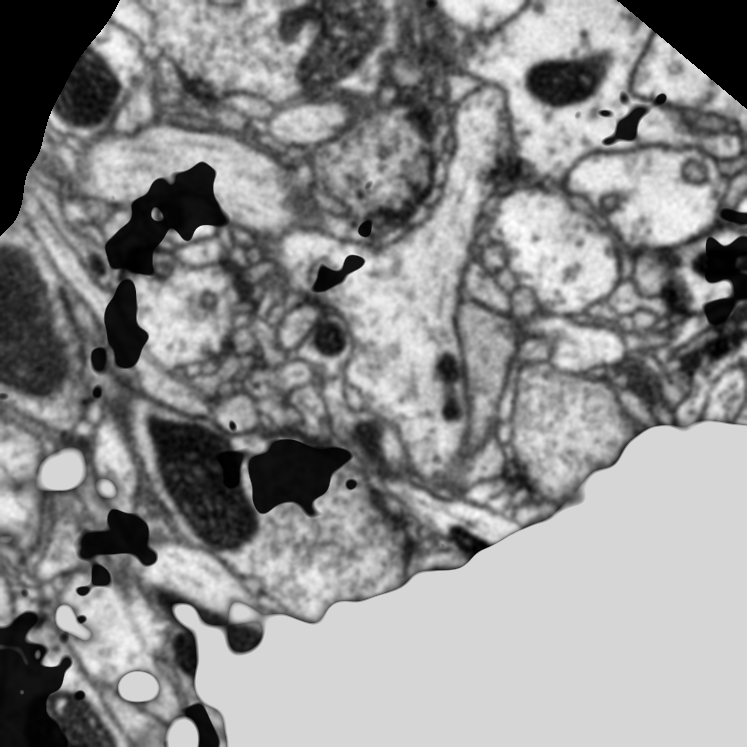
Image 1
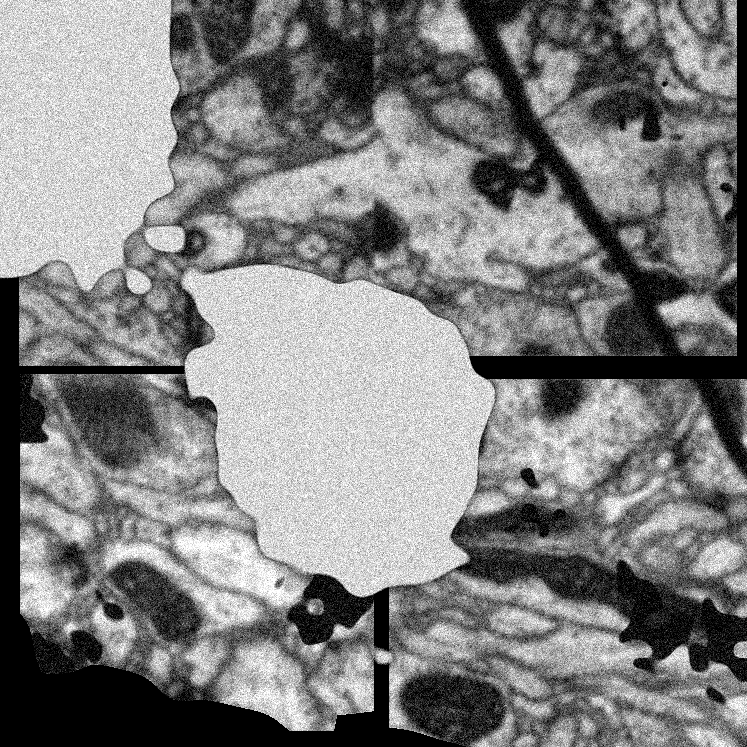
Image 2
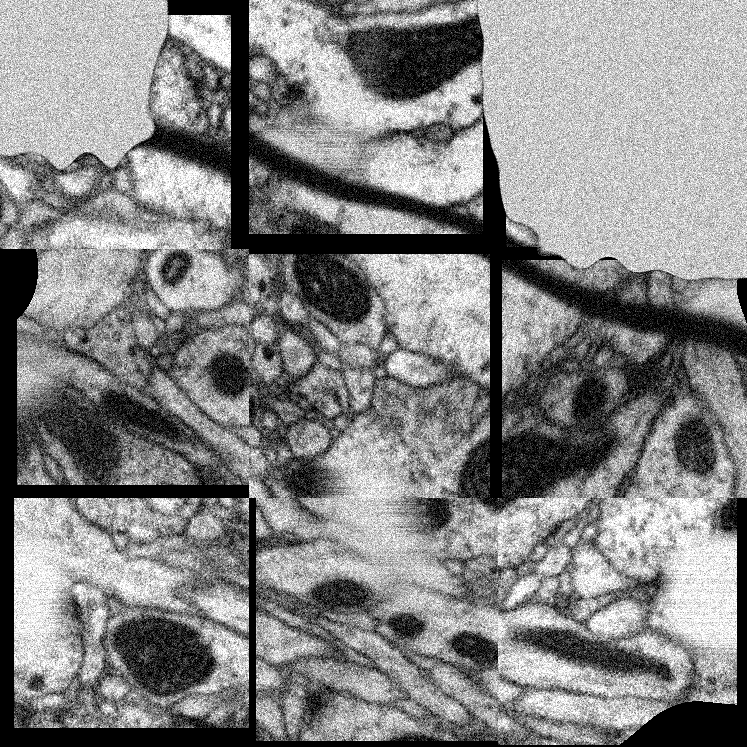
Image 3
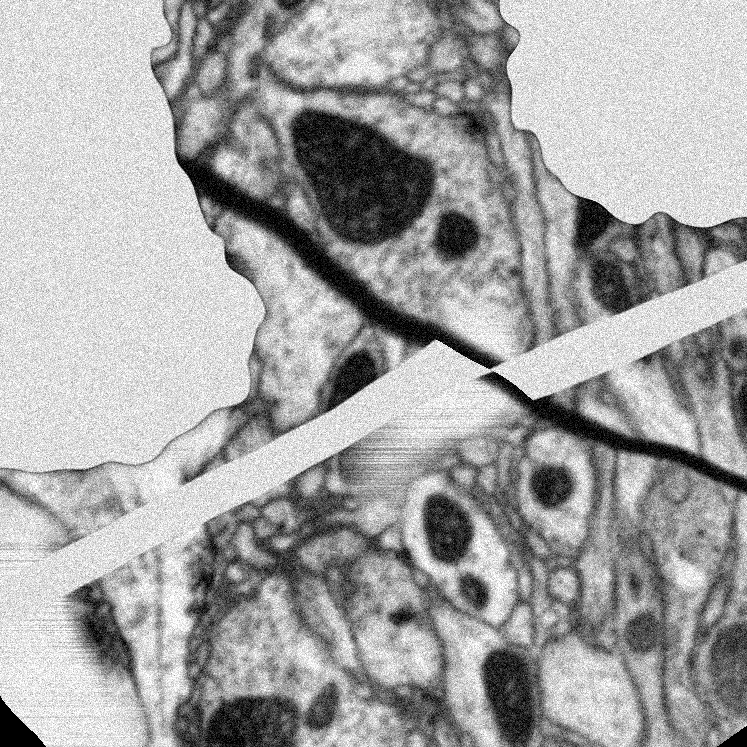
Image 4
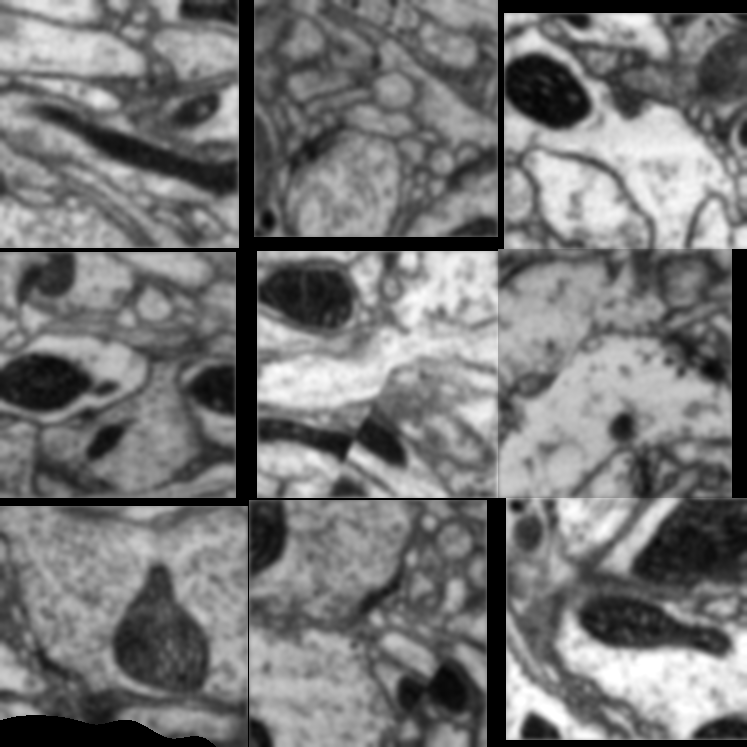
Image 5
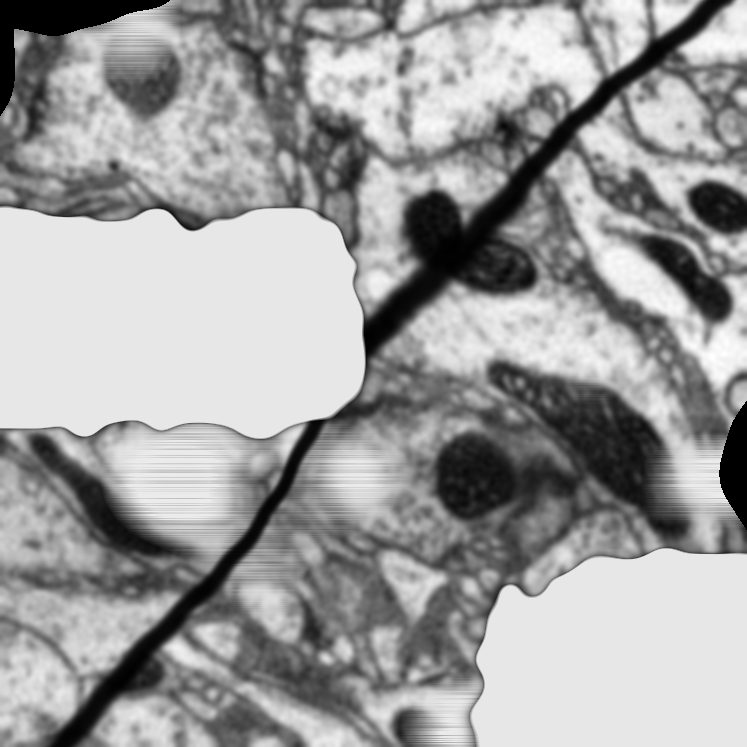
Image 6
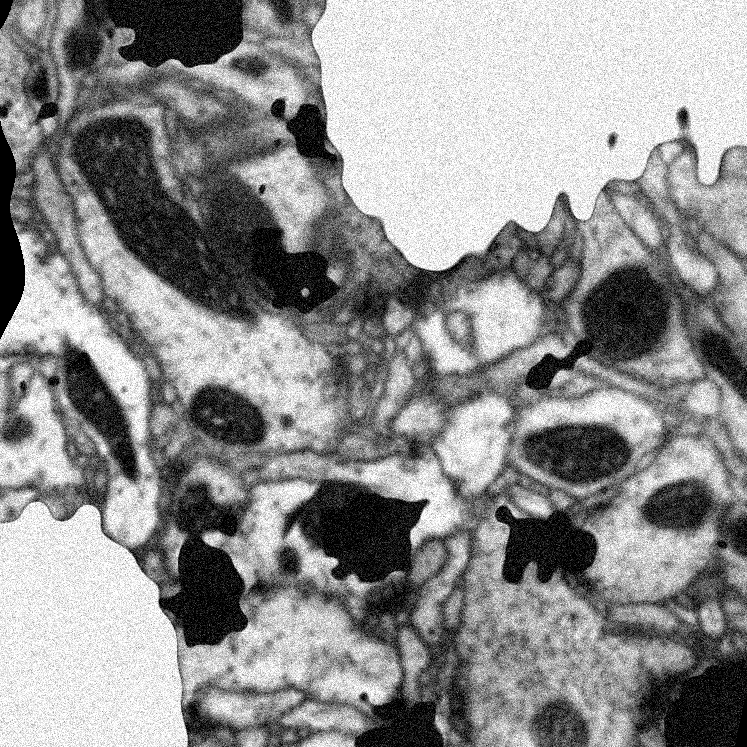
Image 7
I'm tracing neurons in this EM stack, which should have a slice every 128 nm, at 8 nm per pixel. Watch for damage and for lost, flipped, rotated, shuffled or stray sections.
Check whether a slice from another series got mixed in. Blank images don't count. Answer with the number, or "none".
none

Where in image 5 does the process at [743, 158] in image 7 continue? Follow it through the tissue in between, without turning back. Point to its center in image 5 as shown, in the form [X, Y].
[366, 277]

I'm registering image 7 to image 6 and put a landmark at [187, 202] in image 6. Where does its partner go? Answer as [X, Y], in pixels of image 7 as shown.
[555, 597]

